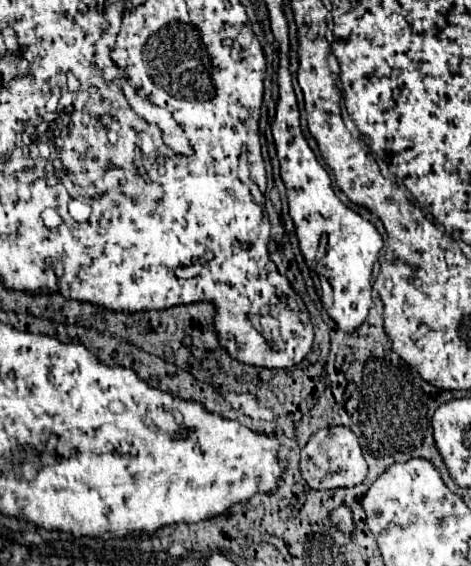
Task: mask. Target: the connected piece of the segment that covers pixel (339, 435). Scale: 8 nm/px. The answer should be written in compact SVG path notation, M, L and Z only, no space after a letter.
M327 427L311 435L301 451L301 475L311 489L335 489L359 485L367 475L361 445L349 427Z

